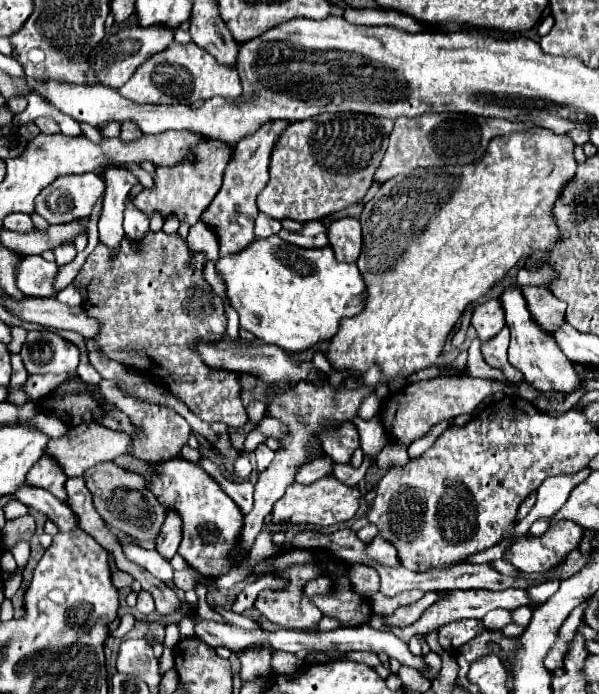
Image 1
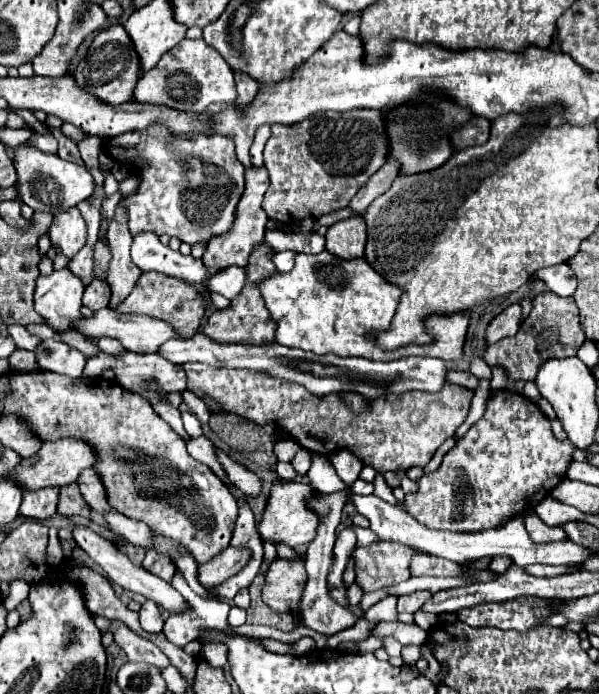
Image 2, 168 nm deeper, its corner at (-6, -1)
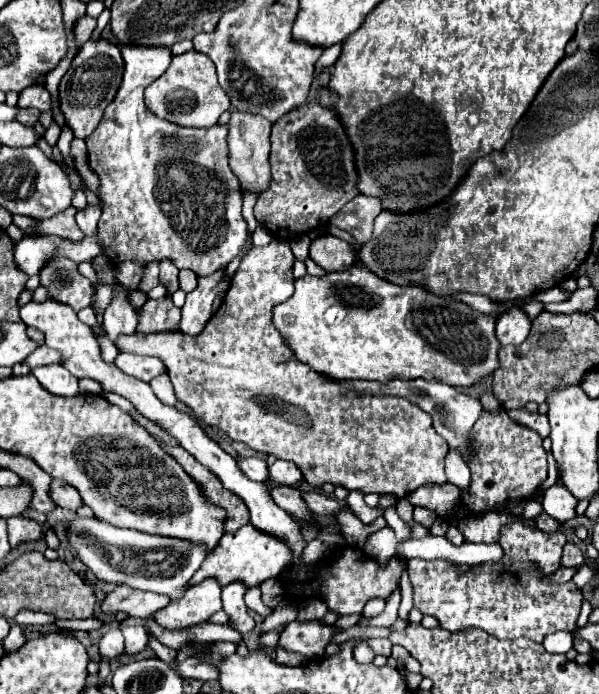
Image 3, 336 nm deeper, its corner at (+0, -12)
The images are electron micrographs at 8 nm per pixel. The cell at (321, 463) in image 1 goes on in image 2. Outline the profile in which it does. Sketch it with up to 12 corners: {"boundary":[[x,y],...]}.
{"boundary":[[276,463],[276,473],[284,481],[298,477],[290,463]]}

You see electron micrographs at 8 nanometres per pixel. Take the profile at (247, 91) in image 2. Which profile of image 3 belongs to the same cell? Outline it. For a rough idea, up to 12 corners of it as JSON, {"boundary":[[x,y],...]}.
{"boundary":[[232,112],[230,168],[240,190],[272,182],[270,128],[256,114]]}

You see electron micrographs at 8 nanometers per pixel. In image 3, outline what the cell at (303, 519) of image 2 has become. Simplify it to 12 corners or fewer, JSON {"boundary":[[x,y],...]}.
{"boundary":[[246,524],[224,534],[188,586],[248,588],[278,576],[284,540]]}

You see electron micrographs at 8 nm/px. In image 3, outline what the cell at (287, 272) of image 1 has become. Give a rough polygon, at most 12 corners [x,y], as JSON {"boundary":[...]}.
{"boundary":[[360,266],[296,280],[274,324],[334,380],[468,388],[496,314]]}

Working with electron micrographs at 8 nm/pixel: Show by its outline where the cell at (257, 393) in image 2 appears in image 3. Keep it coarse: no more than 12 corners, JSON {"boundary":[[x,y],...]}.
{"boundary":[[286,240],[242,258],[200,336],[120,336],[198,420],[314,488],[406,498],[448,444],[344,388],[272,322]]}

